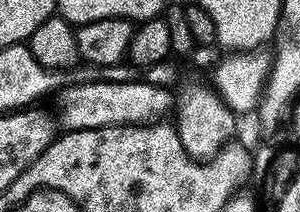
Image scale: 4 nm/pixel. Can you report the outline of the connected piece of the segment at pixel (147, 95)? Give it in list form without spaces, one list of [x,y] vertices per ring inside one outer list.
[[[140,78],[131,81],[96,80],[93,83],[76,83],[63,87],[55,95],[57,107],[61,110],[59,123],[65,131],[82,131],[83,129],[99,129],[100,127],[132,127],[148,125],[164,120],[165,114],[172,112],[175,107],[175,95],[168,86],[151,84]]]

